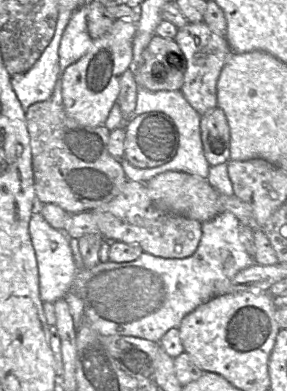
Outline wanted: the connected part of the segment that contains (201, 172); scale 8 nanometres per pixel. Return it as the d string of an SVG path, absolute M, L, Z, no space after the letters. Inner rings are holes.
M137 86L136 107L131 118L148 112L164 113L173 120L177 127L177 151L171 161L154 168L137 168L131 165L125 158L118 159L120 160L127 180L147 183L150 179L161 173L178 171L205 178L221 194L227 196L233 195L233 187L228 175L227 163L210 167L205 158L201 140L201 115L188 103L180 91L152 92Z

